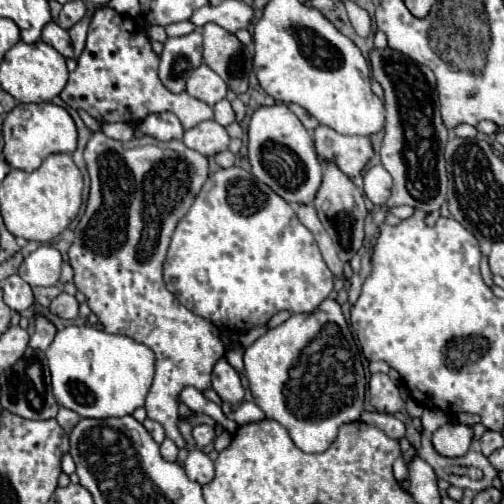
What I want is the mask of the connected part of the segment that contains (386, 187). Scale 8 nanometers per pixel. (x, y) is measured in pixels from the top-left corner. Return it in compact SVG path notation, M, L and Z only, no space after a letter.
M374 165L364 173L364 193L374 205L384 205L390 197L392 177L382 165Z

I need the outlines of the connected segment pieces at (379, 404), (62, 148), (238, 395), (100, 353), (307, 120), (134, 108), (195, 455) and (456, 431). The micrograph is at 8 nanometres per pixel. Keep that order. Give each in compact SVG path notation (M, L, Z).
M374 373L370 377L370 405L380 413L398 413L404 407L398 387L386 373Z
M18 103L4 119L4 155L6 161L24 171L34 171L52 153L76 151L76 125L70 113L54 103Z
M220 359L214 365L212 389L220 395L222 401L232 403L232 405L236 405L244 399L244 389L240 385L240 377L238 377L236 369L226 359Z
M70 325L56 333L54 341L46 349L48 369L52 375L52 391L58 405L76 411L80 417L108 419L132 415L136 407L144 405L146 393L154 377L154 353L144 345L126 335L110 335L90 325Z
M290 103L290 105L288 105L288 109L290 109L290 111L292 111L300 121L302 121L302 125L304 125L308 131L314 131L314 129L320 125L320 123L318 123L318 121L316 121L308 111L306 111L306 109L302 109L300 105Z
M102 7L96 9L88 27L88 41L86 41L86 49L84 53L78 57L78 67L70 73L70 79L66 83L66 87L62 89L60 97L74 109L84 109L88 111L98 123L114 123L114 121L124 121L124 123L138 123L142 121L146 115L150 113L164 113L164 111L172 111L184 131L192 129L194 125L198 125L200 121L212 119L212 107L190 97L186 91L184 93L172 93L168 91L160 79L158 79L158 55L152 51L152 45L148 41L148 37L144 35L144 31L140 27L136 27L136 23L132 21L132 17L126 17L118 11L114 11L112 7Z
M200 449L190 451L190 455L184 461L184 469L186 469L186 475L200 485L206 485L214 479L214 463Z
M446 423L432 435L432 445L444 457L460 457L466 455L472 443L474 431L464 423Z

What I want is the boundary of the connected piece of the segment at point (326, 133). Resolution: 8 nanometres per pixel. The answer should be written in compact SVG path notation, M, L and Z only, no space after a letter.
M320 125L314 131L314 143L320 159L334 161L348 177L362 173L372 157L372 143L368 137L340 135L326 125Z

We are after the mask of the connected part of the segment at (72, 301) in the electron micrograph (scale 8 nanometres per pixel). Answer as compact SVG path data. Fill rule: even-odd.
M60 293L52 303L50 303L50 313L62 317L62 319L74 319L78 317L78 301L74 295Z

